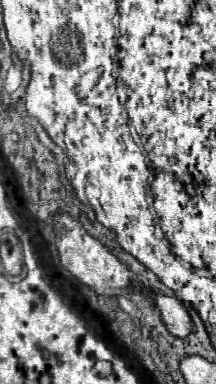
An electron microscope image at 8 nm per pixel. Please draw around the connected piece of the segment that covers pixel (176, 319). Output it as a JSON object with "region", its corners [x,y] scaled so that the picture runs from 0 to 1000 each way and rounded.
{"region":[[[704,771],[713,792],[741,802],[750,813],[750,833],[769,839],[778,859],[824,875],[824,880],[852,880],[880,870],[889,849],[880,849],[880,823],[861,813],[861,802],[815,781],[815,776],[787,776],[787,771]]]}

